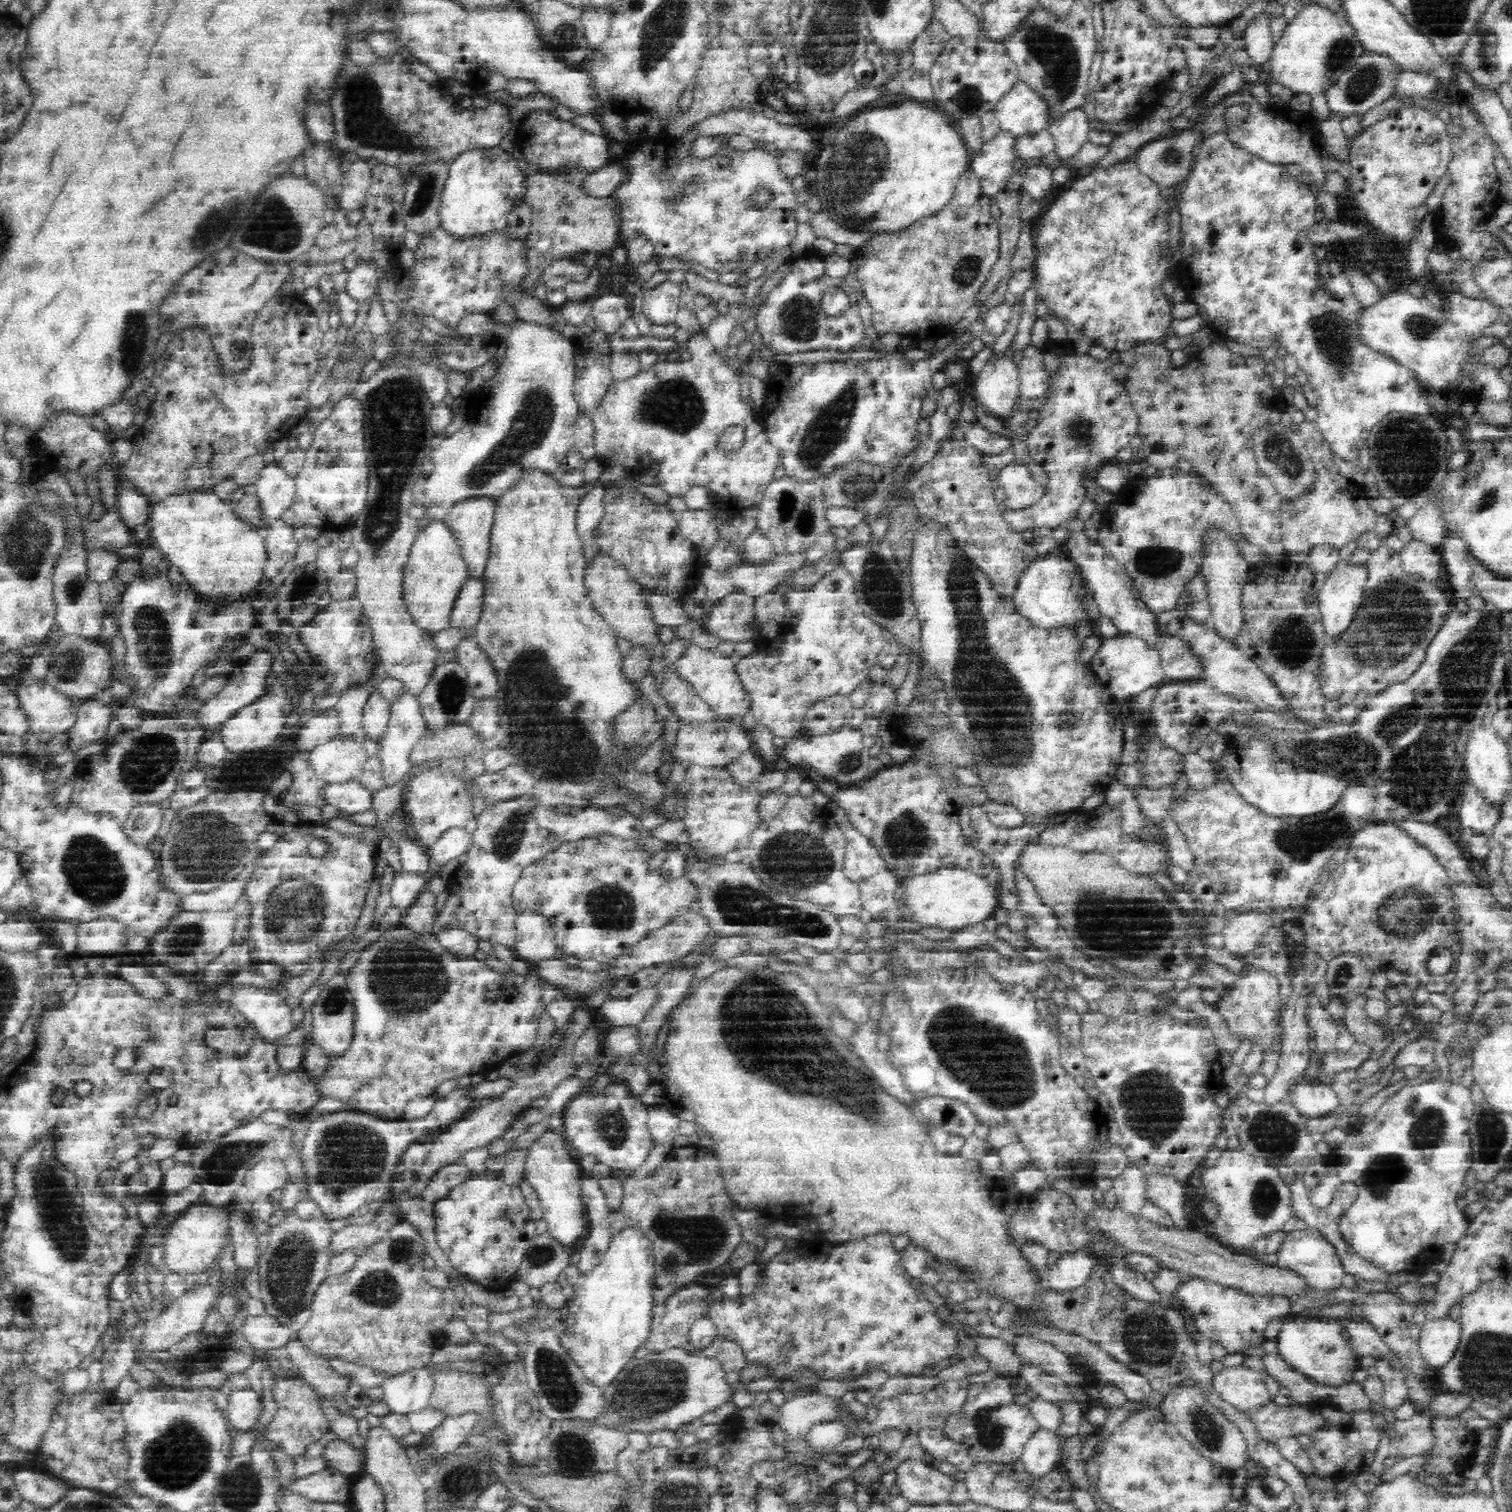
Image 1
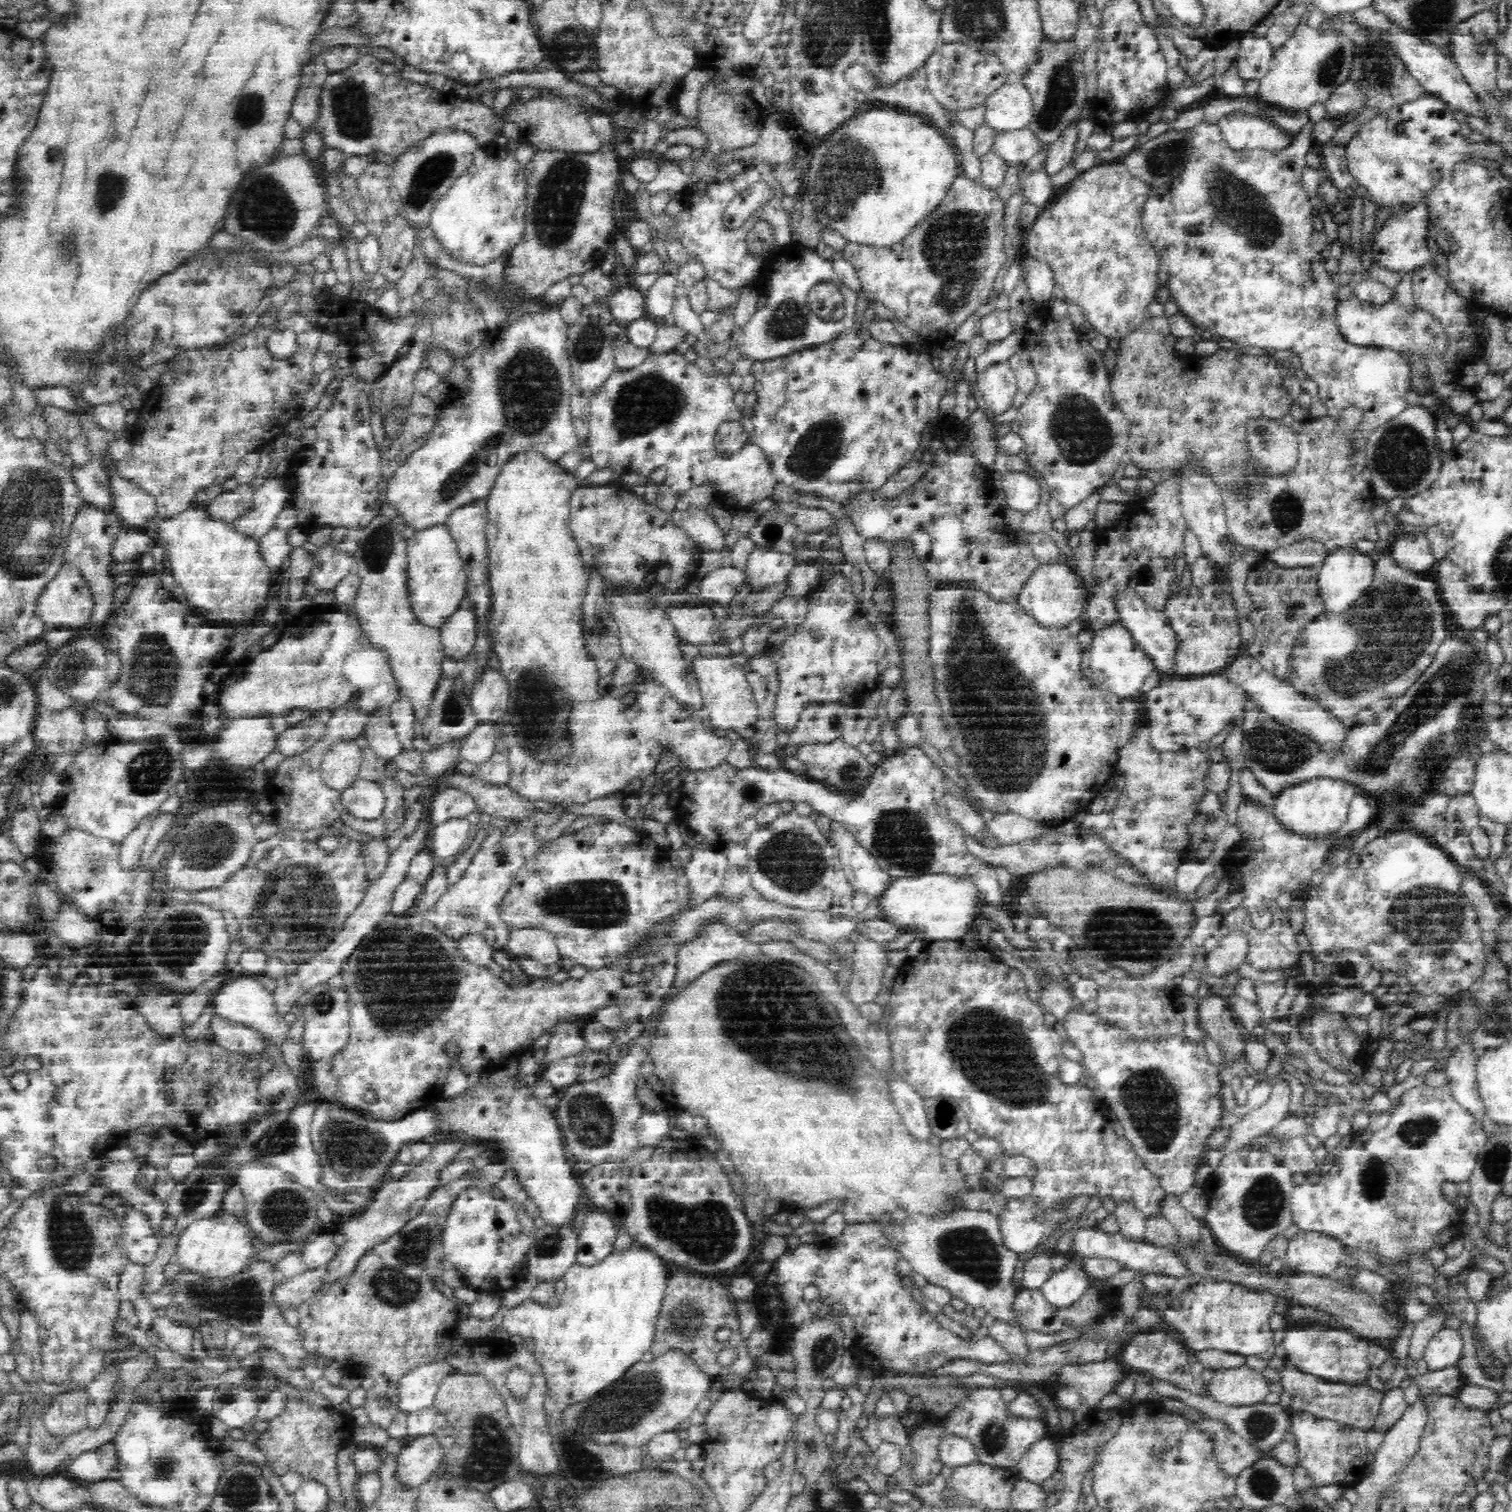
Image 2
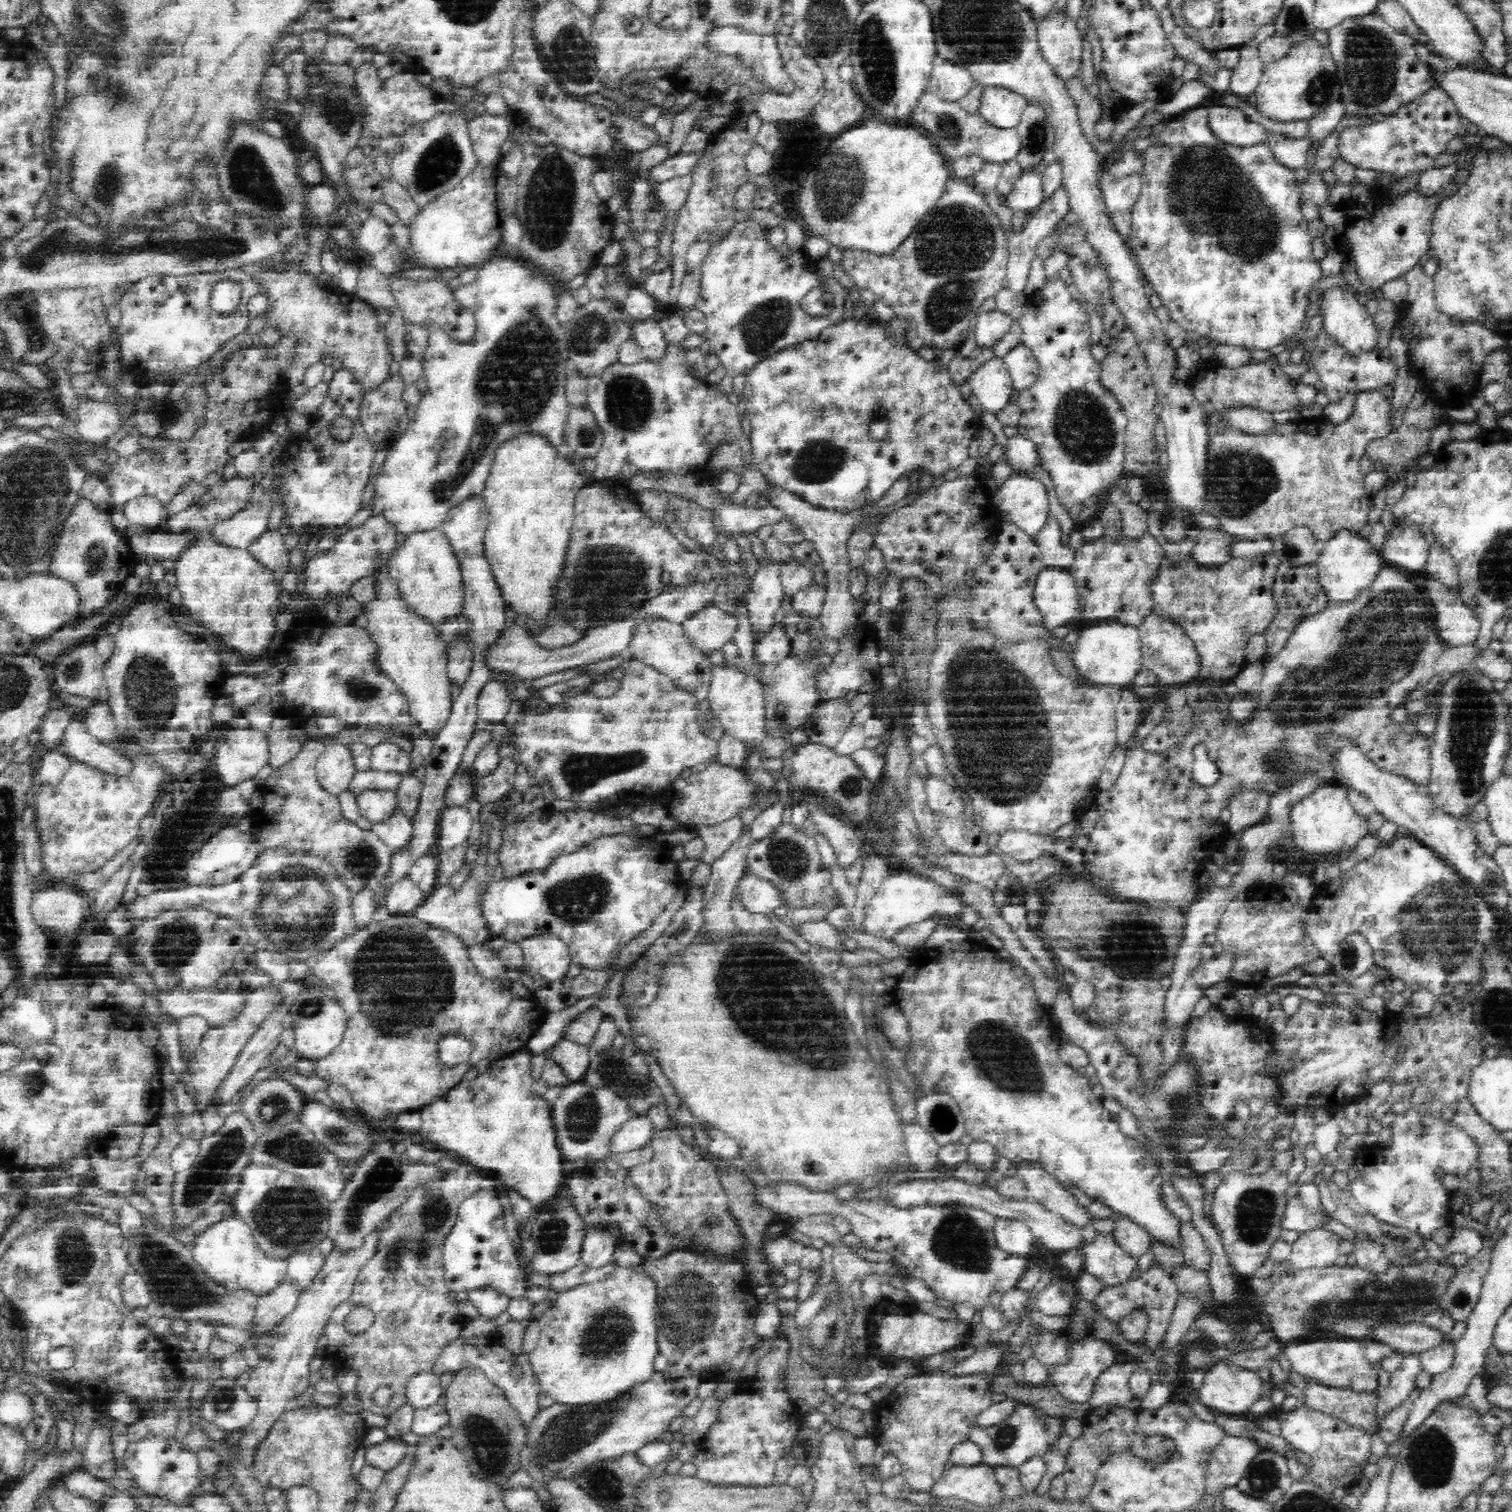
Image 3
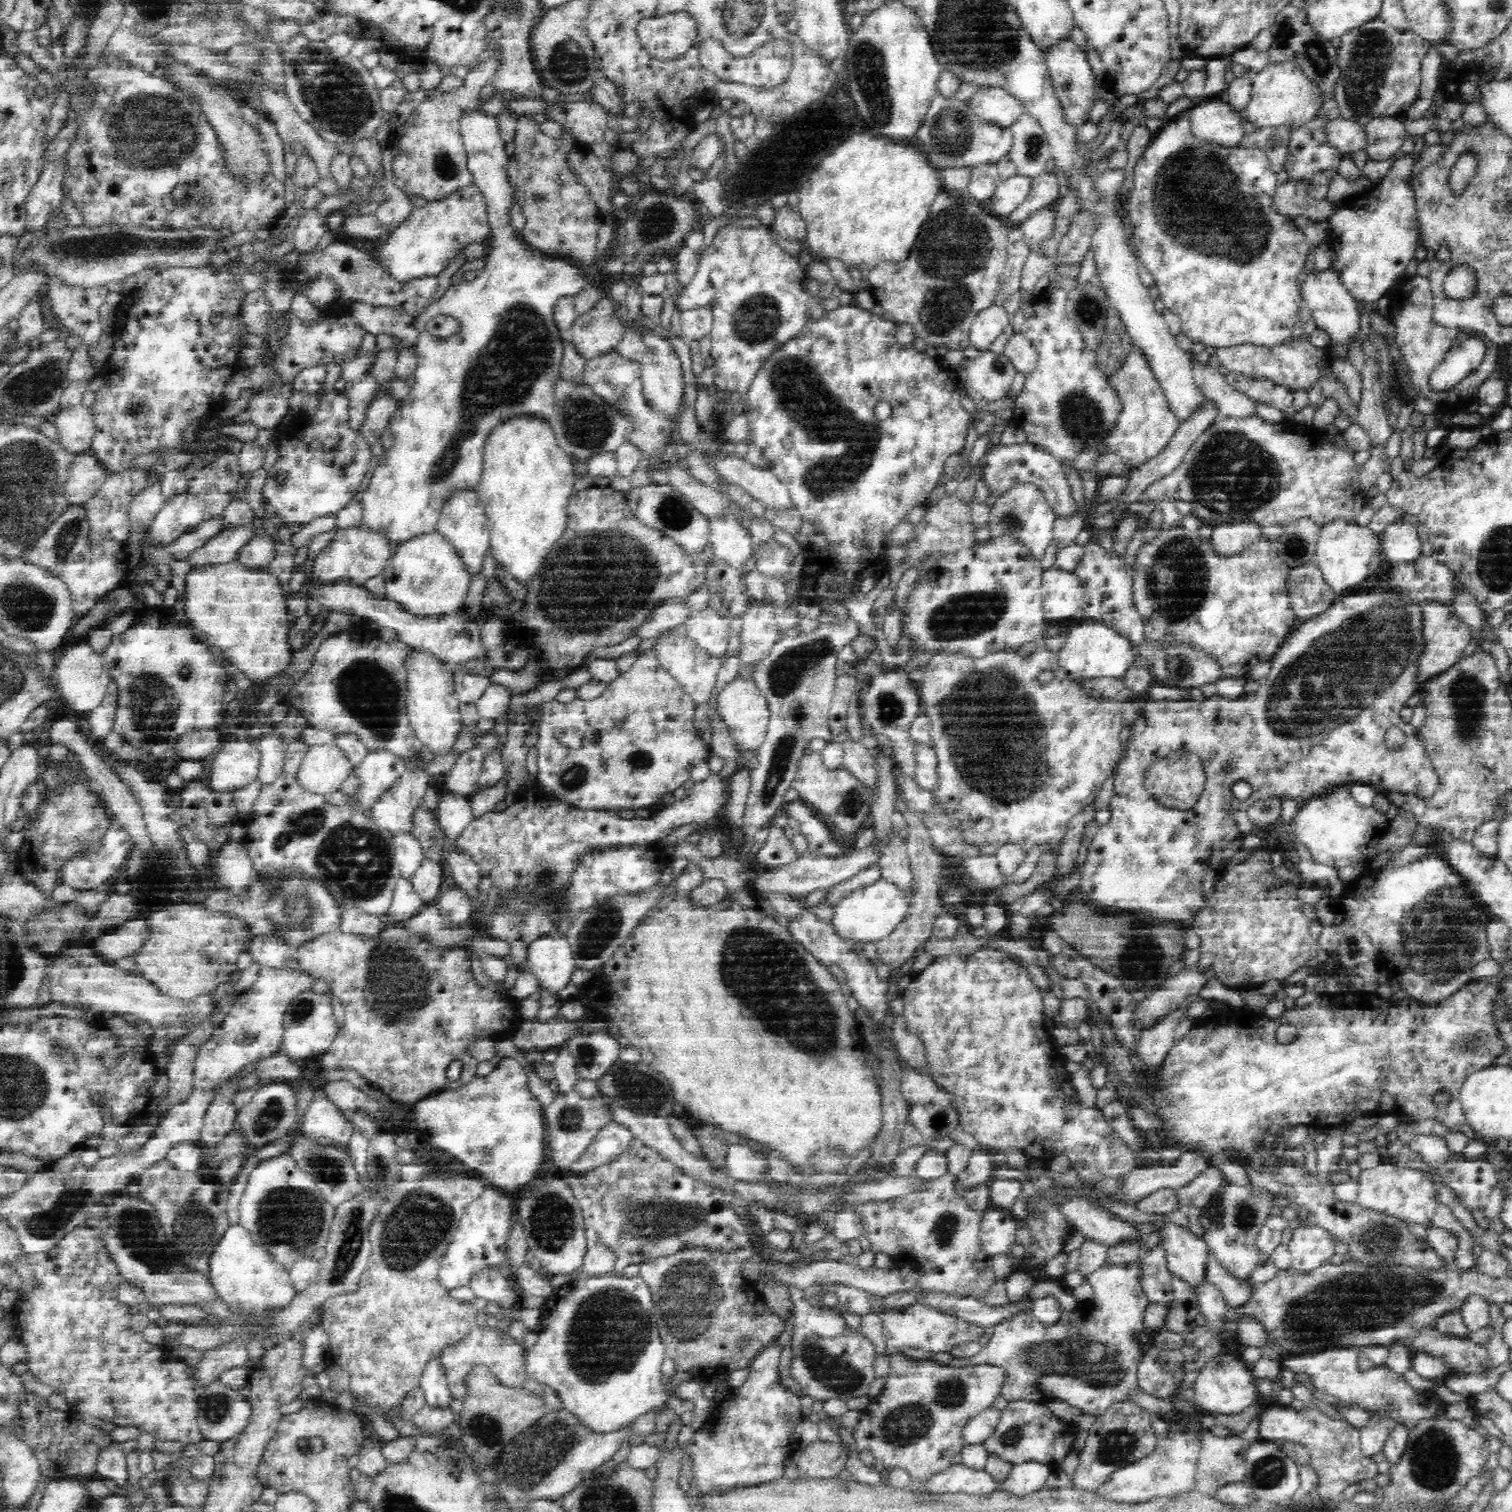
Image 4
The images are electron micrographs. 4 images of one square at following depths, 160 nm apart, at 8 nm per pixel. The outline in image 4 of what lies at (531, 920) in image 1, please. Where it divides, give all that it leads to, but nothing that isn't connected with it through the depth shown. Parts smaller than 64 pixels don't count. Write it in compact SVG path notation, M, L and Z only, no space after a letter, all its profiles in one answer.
M554 932L527 942L526 962L539 985L555 992L569 982L577 966L570 941Z

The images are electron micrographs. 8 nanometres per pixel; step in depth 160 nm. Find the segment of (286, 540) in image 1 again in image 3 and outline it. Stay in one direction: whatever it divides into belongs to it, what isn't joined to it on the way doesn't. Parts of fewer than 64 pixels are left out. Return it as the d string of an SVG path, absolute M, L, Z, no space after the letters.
M277 529L263 532L247 546L256 560L263 562L280 578L290 566L289 550L284 547L284 535Z

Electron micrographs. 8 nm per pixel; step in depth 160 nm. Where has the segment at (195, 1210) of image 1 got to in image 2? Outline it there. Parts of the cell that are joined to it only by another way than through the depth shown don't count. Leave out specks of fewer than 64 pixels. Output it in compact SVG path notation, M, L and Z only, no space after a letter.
M219 1209L210 1217L194 1220L188 1226L178 1229L171 1256L176 1258L176 1262L183 1271L197 1274L202 1277L202 1280L208 1280L211 1277L227 1278L240 1272L255 1260L250 1256L246 1227L240 1225L240 1222L224 1209Z

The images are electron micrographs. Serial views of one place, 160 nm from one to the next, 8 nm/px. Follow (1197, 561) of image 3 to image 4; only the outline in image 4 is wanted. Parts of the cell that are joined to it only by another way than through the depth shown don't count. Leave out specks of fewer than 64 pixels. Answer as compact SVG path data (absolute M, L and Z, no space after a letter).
M1248 522L1213 525L1207 540L1208 551L1222 558L1240 554L1247 546L1258 540L1261 528Z

